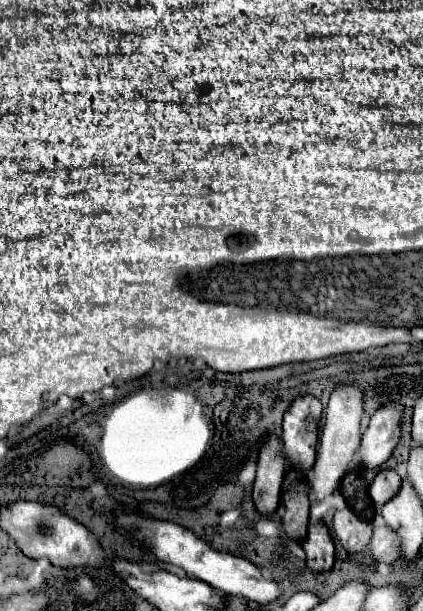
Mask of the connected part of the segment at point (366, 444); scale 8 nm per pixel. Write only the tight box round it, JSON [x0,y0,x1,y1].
[359,404,401,470]

